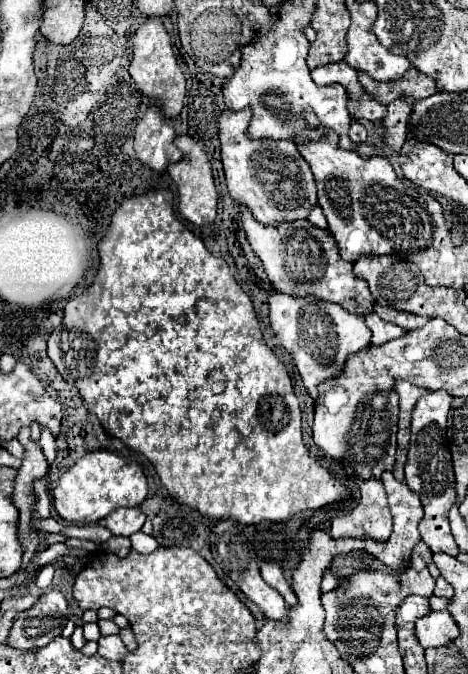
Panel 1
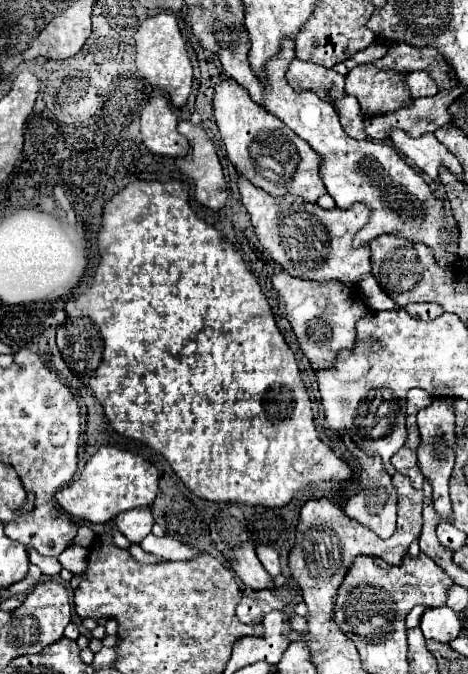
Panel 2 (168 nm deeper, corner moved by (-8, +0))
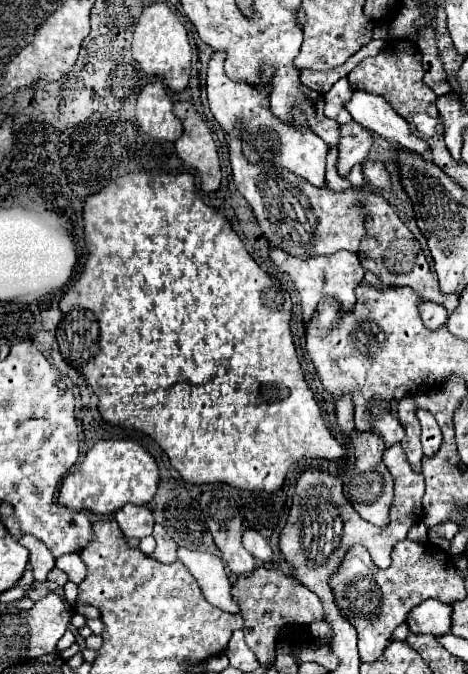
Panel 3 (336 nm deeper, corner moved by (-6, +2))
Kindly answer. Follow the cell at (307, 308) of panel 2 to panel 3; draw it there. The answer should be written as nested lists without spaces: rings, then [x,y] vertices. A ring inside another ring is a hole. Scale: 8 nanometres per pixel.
[[[272,247],[270,249],[270,259],[274,261],[274,265],[280,271],[286,271],[290,275],[290,279],[296,283],[296,289],[300,293],[302,299],[302,313],[304,313],[304,323],[310,321],[316,305],[320,299],[324,297],[334,297],[344,311],[350,311],[356,303],[356,295],[354,289],[356,285],[364,279],[366,269],[360,263],[358,253],[350,253],[350,251],[338,251],[334,255],[322,255],[322,257],[294,257],[290,253],[286,253],[284,249]]]

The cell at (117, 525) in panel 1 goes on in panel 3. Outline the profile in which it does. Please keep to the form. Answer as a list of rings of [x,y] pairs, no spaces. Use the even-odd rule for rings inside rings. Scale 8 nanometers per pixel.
[[[124,505],[122,509],[118,509],[118,513],[114,515],[122,533],[126,537],[148,537],[152,535],[152,527],[154,527],[154,517],[150,513],[148,507],[136,507],[136,505]]]

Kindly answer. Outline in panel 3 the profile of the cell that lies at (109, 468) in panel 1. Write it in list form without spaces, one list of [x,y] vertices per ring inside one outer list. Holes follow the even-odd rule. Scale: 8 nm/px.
[[[108,439],[94,443],[76,471],[62,481],[58,501],[74,511],[90,511],[98,515],[116,513],[126,503],[146,505],[152,501],[158,487],[158,465],[154,457],[130,439]]]

